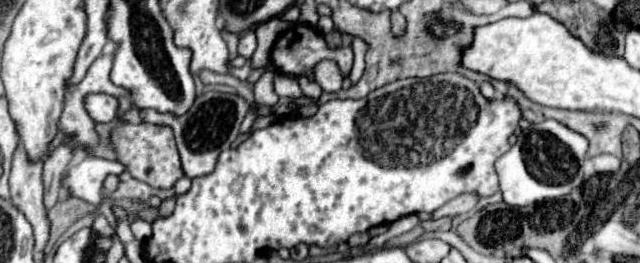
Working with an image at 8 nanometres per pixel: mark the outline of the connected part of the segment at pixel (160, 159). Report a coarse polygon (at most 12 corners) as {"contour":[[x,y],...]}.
{"contour":[[124,123],[110,143],[134,179],[172,189],[184,175],[168,125]]}

